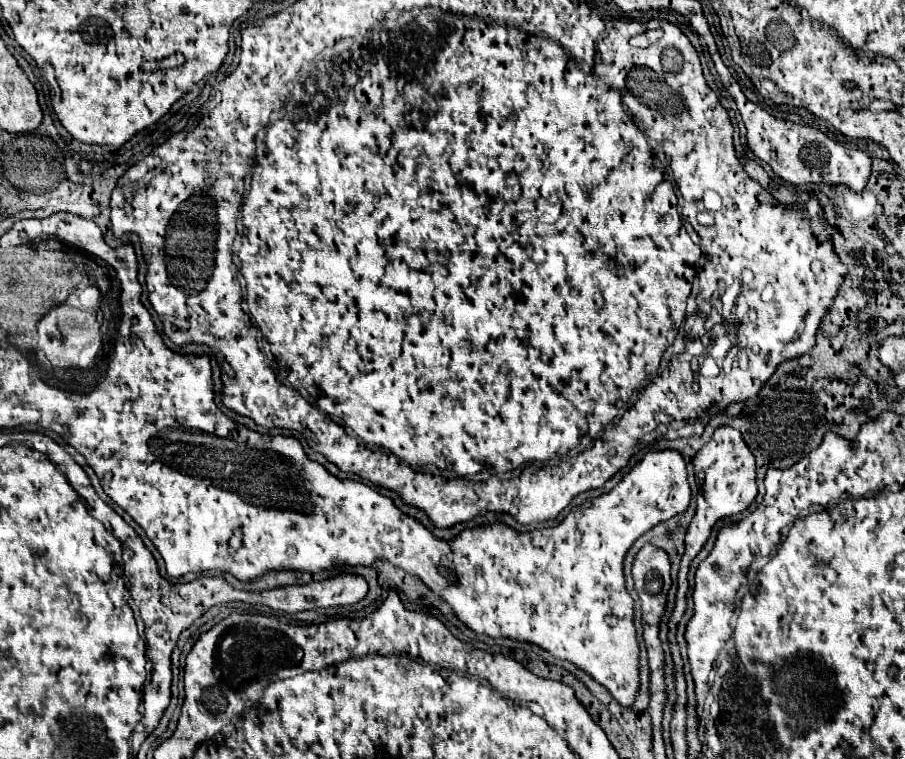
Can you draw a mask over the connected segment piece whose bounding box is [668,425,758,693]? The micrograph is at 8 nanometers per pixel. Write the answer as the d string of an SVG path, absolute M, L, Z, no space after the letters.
M718 427L712 435L712 439L696 453L694 457L694 471L698 474L696 481L698 486L702 487L702 495L698 495L696 515L686 531L686 551L684 557L680 561L680 573L678 573L678 597L676 597L676 607L674 607L674 615L670 617L670 647L672 647L672 657L674 657L674 667L676 667L676 689L680 689L680 693L686 693L686 679L682 673L682 657L680 657L680 649L678 649L678 641L676 641L676 627L682 619L682 615L686 613L686 593L688 593L688 569L692 559L702 551L702 547L706 545L706 541L710 539L710 533L716 525L716 521L732 517L742 513L744 509L748 509L748 505L754 501L754 497L758 495L758 487L756 487L756 473L754 473L754 455L750 453L750 449L746 447L742 435L732 429L732 427Z

